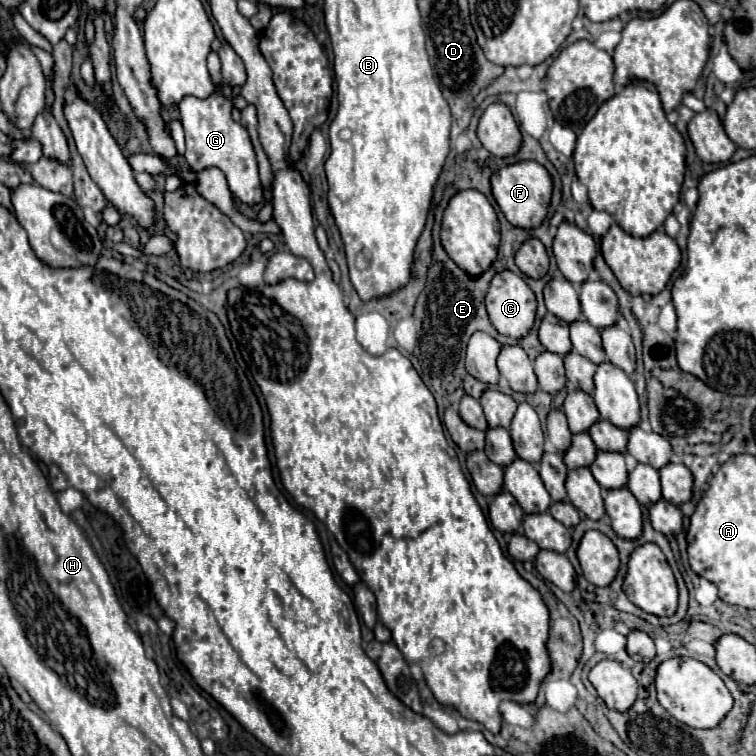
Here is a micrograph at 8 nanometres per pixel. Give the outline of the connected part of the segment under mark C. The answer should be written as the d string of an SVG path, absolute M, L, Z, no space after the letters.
M512 271L498 273L486 295L486 309L494 329L506 337L522 339L536 321L536 297L526 281Z

